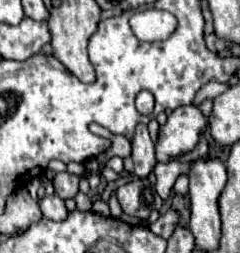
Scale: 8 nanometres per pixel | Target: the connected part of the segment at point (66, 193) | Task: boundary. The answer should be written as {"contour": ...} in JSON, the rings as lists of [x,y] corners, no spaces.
{"contour":[[[57,173],[55,179],[53,179],[53,187],[55,187],[55,193],[61,197],[61,199],[69,199],[69,197],[75,197],[77,195],[77,187],[79,187],[79,177],[73,175],[73,173]]]}

